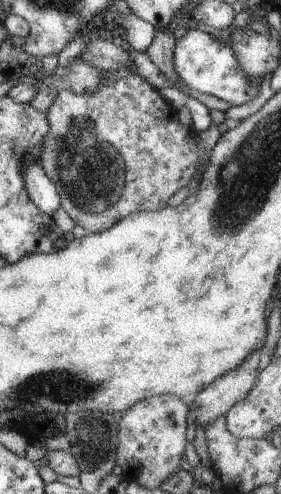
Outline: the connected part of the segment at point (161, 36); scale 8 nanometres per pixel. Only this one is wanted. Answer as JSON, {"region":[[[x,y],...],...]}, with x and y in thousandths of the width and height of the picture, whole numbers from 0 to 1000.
{"region":[[[562,59],[562,63],[552,65],[541,89],[527,93],[516,105],[598,162],[616,166],[619,172],[655,174],[616,132],[619,95],[619,71],[584,59]]]}

